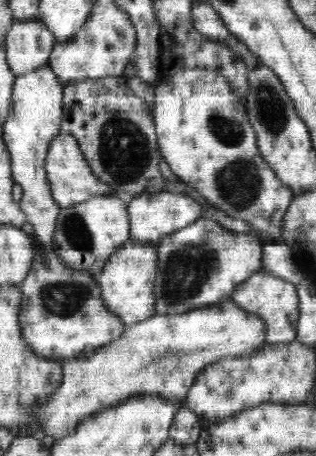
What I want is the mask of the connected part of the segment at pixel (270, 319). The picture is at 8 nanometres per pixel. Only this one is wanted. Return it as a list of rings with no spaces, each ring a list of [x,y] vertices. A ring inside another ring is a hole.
[[[265,270],[257,271],[239,284],[232,294],[231,300],[235,301],[235,304],[243,310],[257,315],[267,326],[267,344],[287,344],[296,341],[300,302],[293,283]]]

